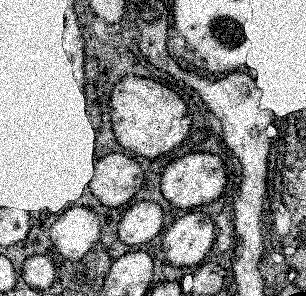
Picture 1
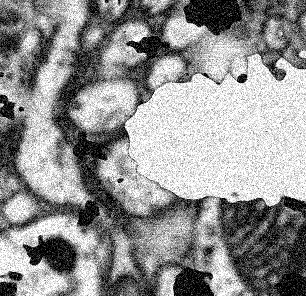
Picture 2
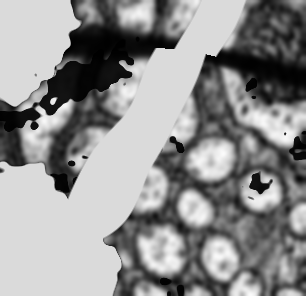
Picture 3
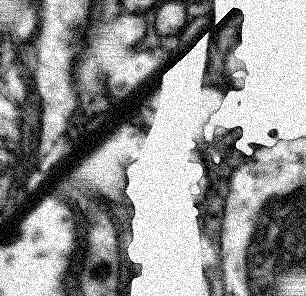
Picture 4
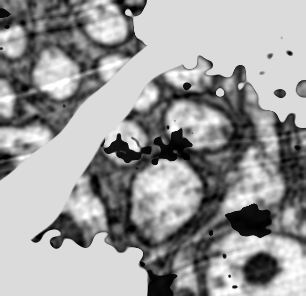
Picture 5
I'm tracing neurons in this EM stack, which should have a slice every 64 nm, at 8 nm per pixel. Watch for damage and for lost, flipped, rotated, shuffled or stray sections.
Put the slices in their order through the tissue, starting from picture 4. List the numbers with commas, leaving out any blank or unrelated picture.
4, 5, 1, 3, 2

